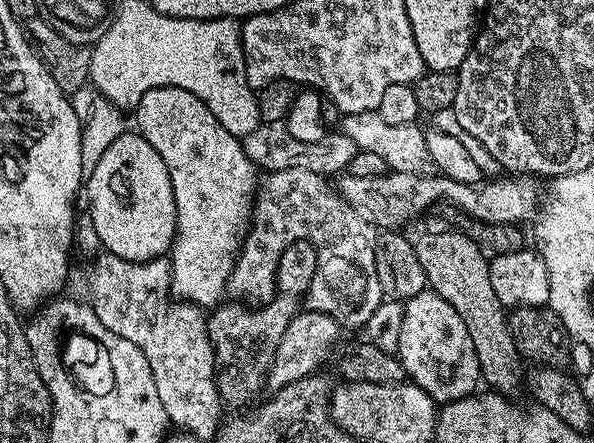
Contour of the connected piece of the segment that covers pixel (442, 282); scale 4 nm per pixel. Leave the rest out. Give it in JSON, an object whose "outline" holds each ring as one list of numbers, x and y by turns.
{"outline":[[419,221,412,222,406,228,405,234,408,241,413,245,417,253,417,261,421,261,421,269,425,269,427,286,430,290,437,292,465,321,465,329,469,329,469,337,473,337,473,349,477,349,477,361,479,362,479,374,484,384,488,383,488,388,494,389,499,393,511,393,515,386,520,386,521,380,525,375,525,367,521,362,510,333,508,323,508,312,497,301,497,293,493,293,493,281,489,281,489,269,491,264,486,255,479,252,479,247,467,236,464,230,450,229,451,231,426,231,419,224]]}

